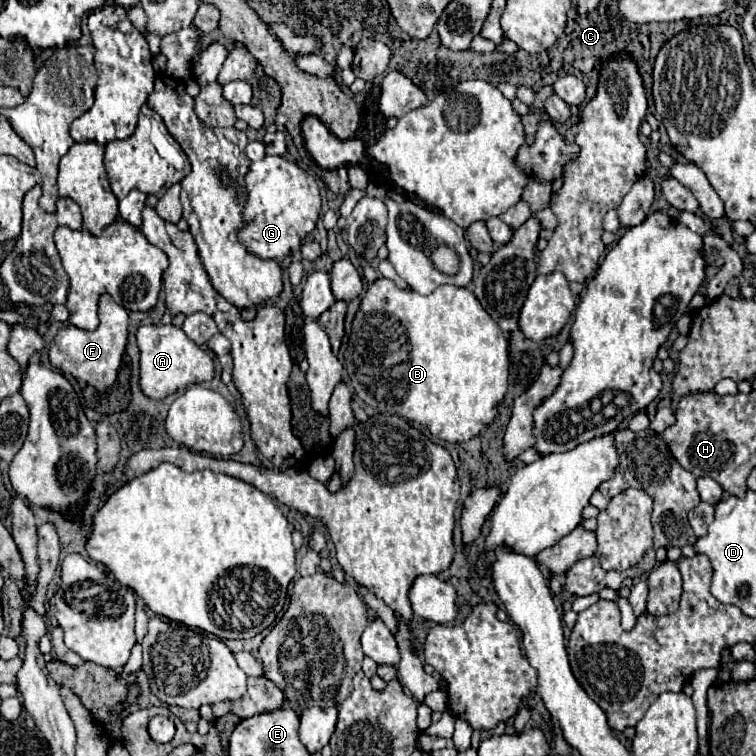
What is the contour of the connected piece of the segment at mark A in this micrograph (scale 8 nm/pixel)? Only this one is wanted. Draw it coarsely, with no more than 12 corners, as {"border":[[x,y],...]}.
{"border":[[138,328],[140,388],[162,400],[214,378],[182,328]]}

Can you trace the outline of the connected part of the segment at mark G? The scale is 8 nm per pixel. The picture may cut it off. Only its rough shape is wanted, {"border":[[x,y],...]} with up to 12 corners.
{"border":[[282,156],[250,164],[238,242],[280,262],[316,228],[316,178]]}

